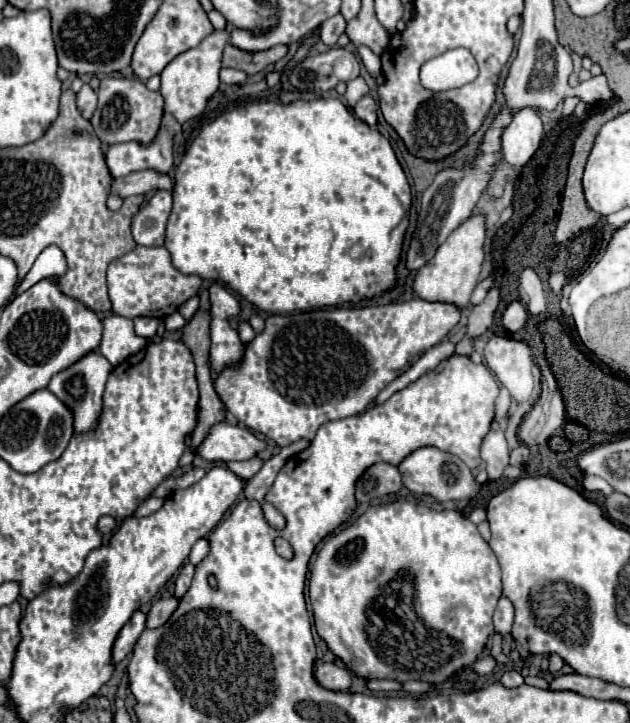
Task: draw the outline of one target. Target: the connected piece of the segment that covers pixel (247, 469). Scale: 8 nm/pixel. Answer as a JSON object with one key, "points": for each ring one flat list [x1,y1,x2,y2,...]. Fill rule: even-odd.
{"points":[[254,458,254,460,246,460,246,462,228,462,226,464,234,474,238,474,240,478,248,480,252,478,260,468,262,468,262,460,260,458]]}

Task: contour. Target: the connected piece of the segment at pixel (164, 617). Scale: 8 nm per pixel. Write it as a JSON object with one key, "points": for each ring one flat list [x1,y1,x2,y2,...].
{"points":[[168,598,168,600,158,600,152,604,150,612,148,612,148,622,146,622,146,628,148,630,154,630,154,628,160,628,162,624,168,622,168,618,174,614,174,610,178,608,178,600,176,598]]}

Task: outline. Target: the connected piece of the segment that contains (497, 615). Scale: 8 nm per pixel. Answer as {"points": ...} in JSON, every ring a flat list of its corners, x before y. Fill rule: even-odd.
{"points":[[502,596,500,602,498,602,498,608,494,612,494,630,498,634,502,634,502,636,510,634,512,620,514,620,514,606,512,606,512,602,508,598]]}

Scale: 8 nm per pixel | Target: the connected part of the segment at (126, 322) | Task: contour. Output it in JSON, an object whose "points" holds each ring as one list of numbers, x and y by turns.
{"points":[[112,314,112,316,106,316,102,322,104,322,104,334,98,350,102,352,102,356,106,356,106,360,112,366,118,366,122,360,130,358,132,354,146,347,146,338,135,334,131,319]]}

